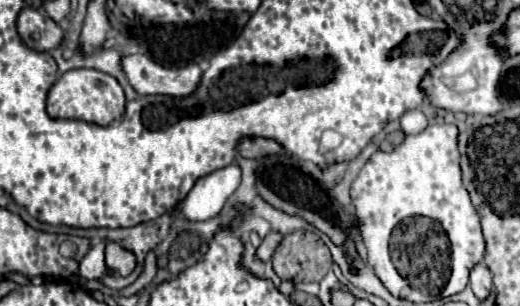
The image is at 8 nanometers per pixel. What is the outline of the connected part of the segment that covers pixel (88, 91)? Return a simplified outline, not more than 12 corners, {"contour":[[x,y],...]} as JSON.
{"contour":[[69,70],[47,96],[51,118],[99,126],[121,120],[125,92],[113,76]]}

